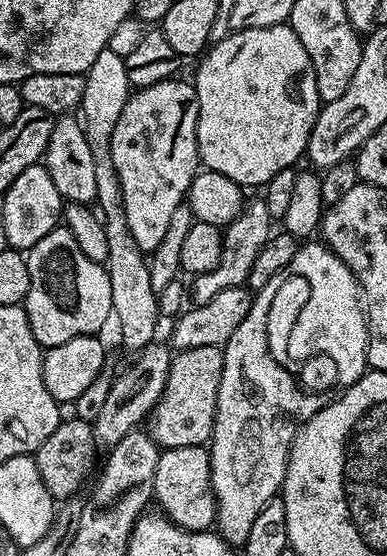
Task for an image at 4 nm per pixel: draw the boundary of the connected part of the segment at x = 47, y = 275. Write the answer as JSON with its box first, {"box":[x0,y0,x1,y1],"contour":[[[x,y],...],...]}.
{"box":[24,228,112,348],"contour":[[[59,228],[48,232],[40,244],[36,244],[26,254],[28,264],[28,276],[30,287],[24,303],[24,309],[28,316],[28,324],[32,328],[32,336],[36,336],[38,343],[44,348],[64,344],[76,337],[97,335],[101,326],[111,321],[112,291],[109,284],[109,272],[107,267],[100,262],[88,260],[80,244],[76,244],[76,236],[65,228]]]}

